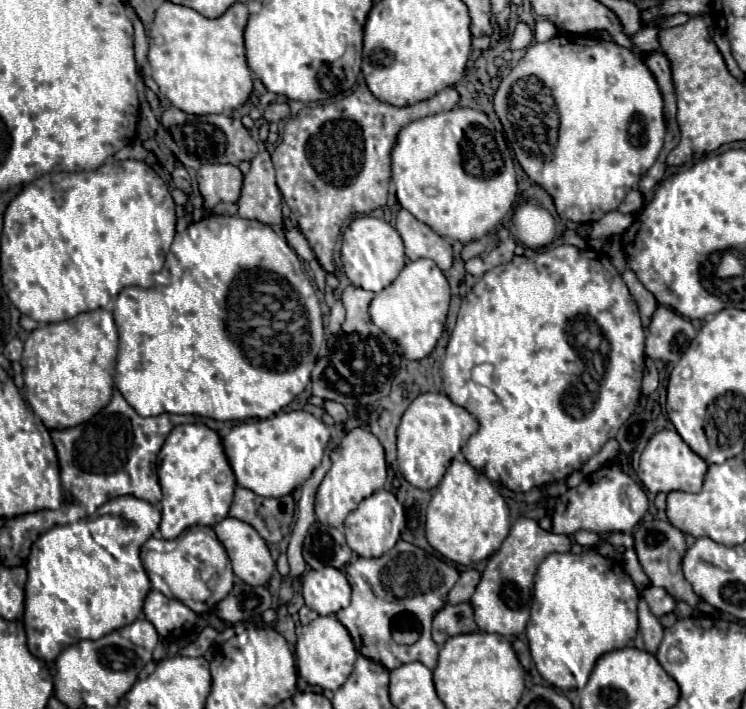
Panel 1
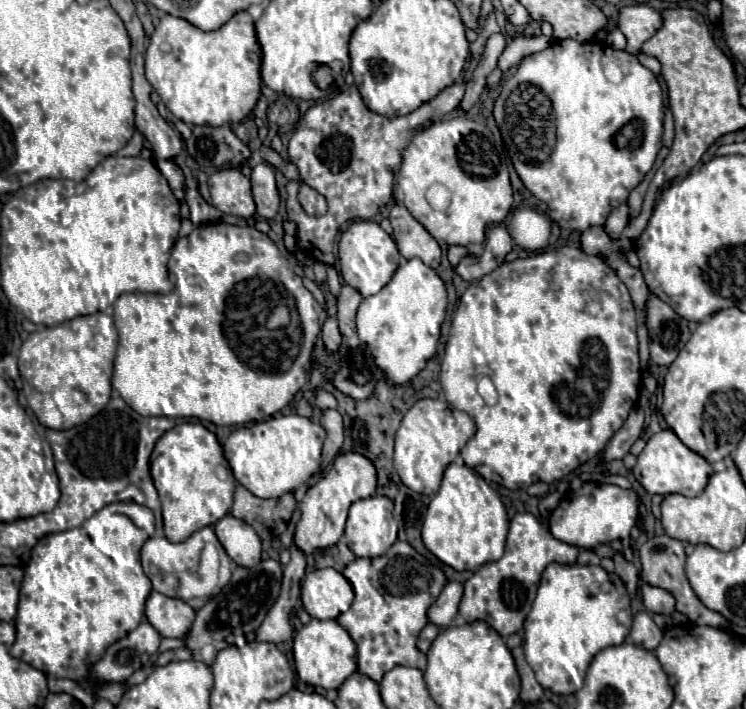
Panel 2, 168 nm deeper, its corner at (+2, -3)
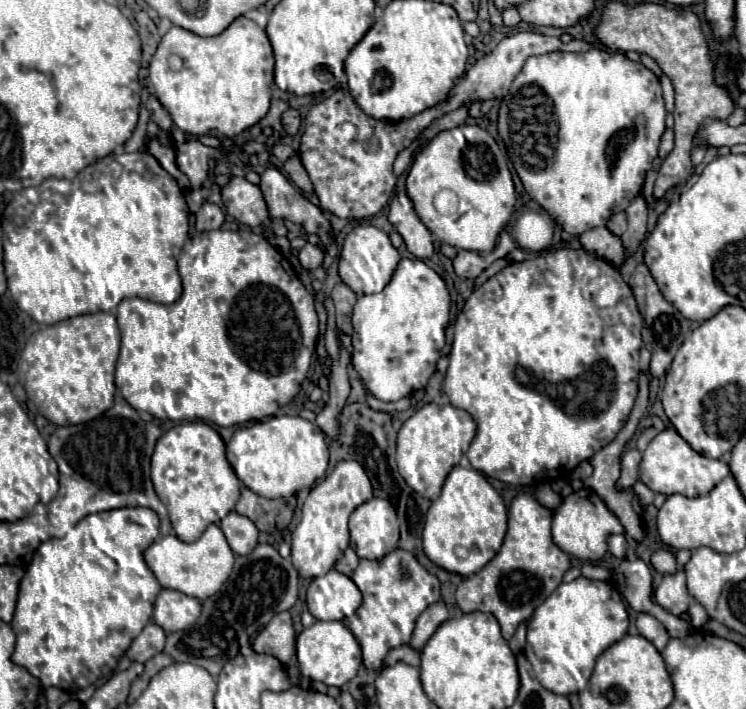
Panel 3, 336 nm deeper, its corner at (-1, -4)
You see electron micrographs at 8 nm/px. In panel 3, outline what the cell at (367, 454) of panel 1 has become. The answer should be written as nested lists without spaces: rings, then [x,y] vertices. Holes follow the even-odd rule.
[[[341,460],[335,470],[317,484],[309,498],[303,504],[303,516],[299,526],[293,532],[293,548],[291,548],[291,562],[303,578],[315,578],[327,574],[333,564],[341,558],[343,550],[349,546],[349,528],[347,518],[349,514],[367,502],[373,496],[371,482],[363,470],[363,466],[355,460]]]

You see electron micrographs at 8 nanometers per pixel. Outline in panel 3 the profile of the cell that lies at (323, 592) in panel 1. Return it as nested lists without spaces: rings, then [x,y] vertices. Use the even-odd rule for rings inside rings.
[[[329,570],[325,576],[311,580],[307,606],[317,620],[345,620],[361,606],[361,592],[349,576]]]

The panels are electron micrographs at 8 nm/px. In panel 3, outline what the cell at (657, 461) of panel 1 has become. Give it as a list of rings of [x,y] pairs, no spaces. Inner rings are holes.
[[[663,430],[657,434],[647,450],[643,452],[643,460],[639,464],[639,476],[645,486],[653,492],[661,494],[683,494],[683,496],[705,496],[717,482],[721,482],[729,474],[729,466],[721,460],[709,460],[697,454],[675,430]]]

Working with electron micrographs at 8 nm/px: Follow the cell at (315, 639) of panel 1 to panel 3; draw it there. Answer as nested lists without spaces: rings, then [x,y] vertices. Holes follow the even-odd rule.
[[[315,622],[297,636],[297,660],[303,676],[341,688],[361,666],[361,648],[343,622]]]

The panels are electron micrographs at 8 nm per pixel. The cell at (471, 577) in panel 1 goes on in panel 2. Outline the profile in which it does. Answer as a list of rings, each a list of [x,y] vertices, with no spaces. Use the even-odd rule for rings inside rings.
[[[448,581],[440,593],[440,597],[434,601],[434,605],[428,609],[428,623],[438,625],[440,629],[450,627],[454,617],[458,615],[458,605],[462,599],[462,583]]]

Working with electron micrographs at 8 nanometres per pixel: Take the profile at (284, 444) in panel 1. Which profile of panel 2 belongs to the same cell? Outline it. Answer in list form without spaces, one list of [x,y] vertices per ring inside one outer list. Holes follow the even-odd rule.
[[[280,415],[268,421],[236,427],[224,441],[224,457],[240,485],[256,497],[282,497],[304,485],[322,463],[320,451],[326,431],[300,415]]]

